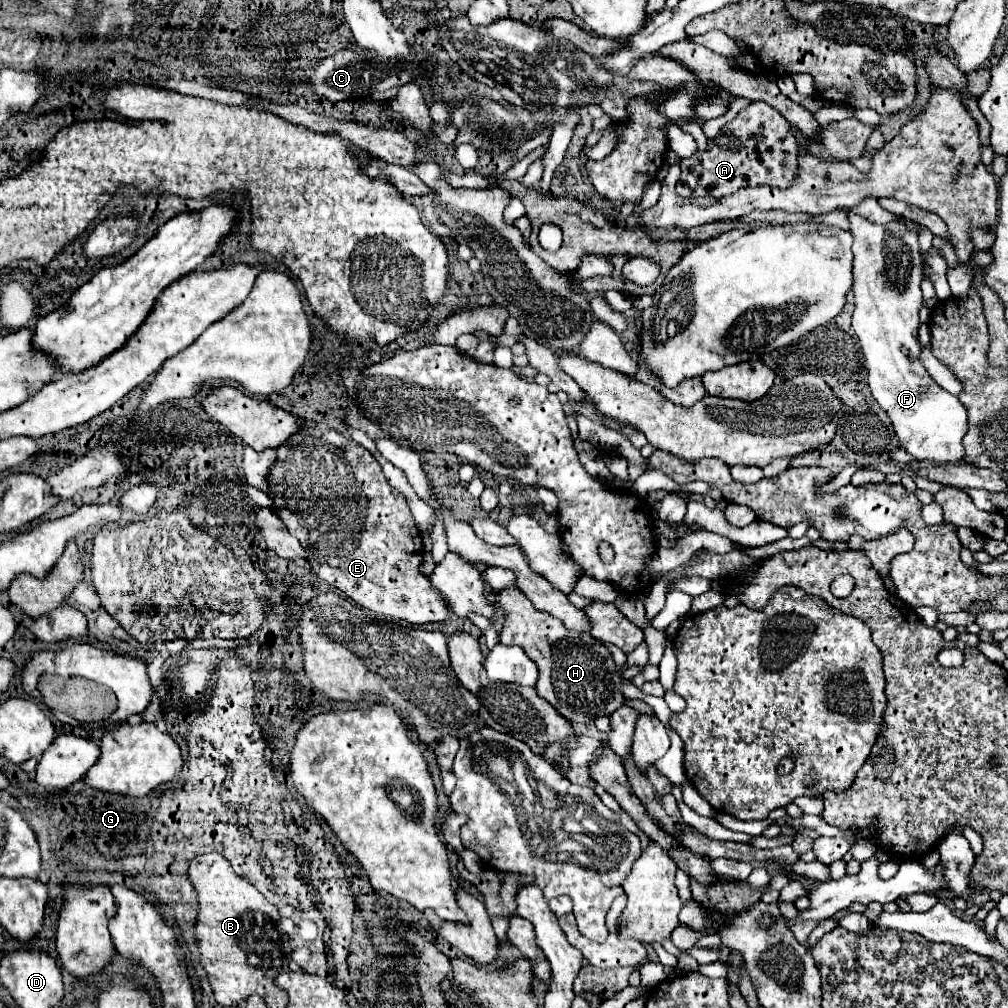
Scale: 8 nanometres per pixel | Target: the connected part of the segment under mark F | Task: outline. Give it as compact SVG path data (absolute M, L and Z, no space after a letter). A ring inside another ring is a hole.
M845 210L851 222L851 234L853 234L853 294L855 294L855 310L853 310L853 328L861 342L863 354L865 354L865 368L869 378L869 388L879 400L879 406L889 414L895 434L901 442L901 446L915 456L917 460L929 460L933 464L961 464L963 462L963 436L967 434L967 412L963 404L957 400L957 396L945 392L935 384L935 380L927 374L925 366L919 360L921 344L917 340L919 330L919 308L921 308L921 256L919 256L919 244L917 234L907 230L899 222L887 222L887 224L873 224L867 218L855 214L853 210ZM937 426L945 426L945 444L941 442L941 436Z

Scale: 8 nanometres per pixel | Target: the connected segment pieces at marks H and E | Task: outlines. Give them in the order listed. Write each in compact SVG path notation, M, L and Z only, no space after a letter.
M517 588L495 592L495 598L497 604L505 610L501 642L521 646L525 654L537 664L539 680L535 684L535 690L557 712L561 712L561 716L571 722L593 726L595 718L611 716L611 712L625 704L625 696L621 692L623 676L617 670L613 654L607 646L599 644L585 632L567 630L561 620L555 620L555 616L539 612L537 608L533 608L531 600L527 600L527 596L523 596L523 592Z
M317 424L297 432L293 440L275 452L277 462L269 474L273 510L301 544L309 542L309 566L315 576L337 586L367 610L391 618L403 618L413 624L447 620L447 602L439 596L439 592L435 592L431 580L419 570L423 564L423 538L415 526L409 504L399 490L387 484L383 470L371 452L355 442L349 442L331 428L321 430Z

